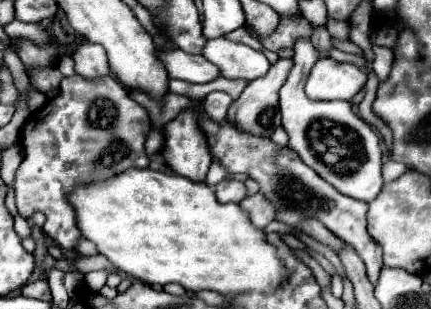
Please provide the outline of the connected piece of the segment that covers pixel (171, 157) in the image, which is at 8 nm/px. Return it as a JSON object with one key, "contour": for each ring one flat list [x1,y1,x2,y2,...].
{"contour":[[184,111,164,129,164,163,182,177,202,183,206,181,208,167,212,163,208,143,198,127,198,113]]}

